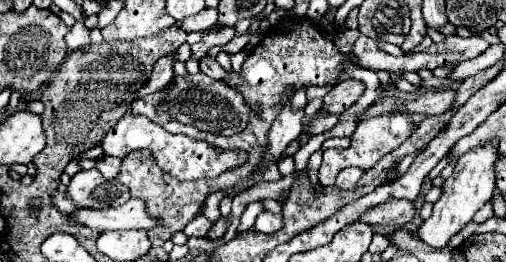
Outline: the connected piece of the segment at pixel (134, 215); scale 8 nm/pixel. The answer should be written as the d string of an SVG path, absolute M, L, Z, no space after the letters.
M128 200L126 204L118 208L106 208L106 210L80 210L72 214L72 218L98 232L106 230L150 230L158 226L158 218L150 216L146 212L144 200Z

